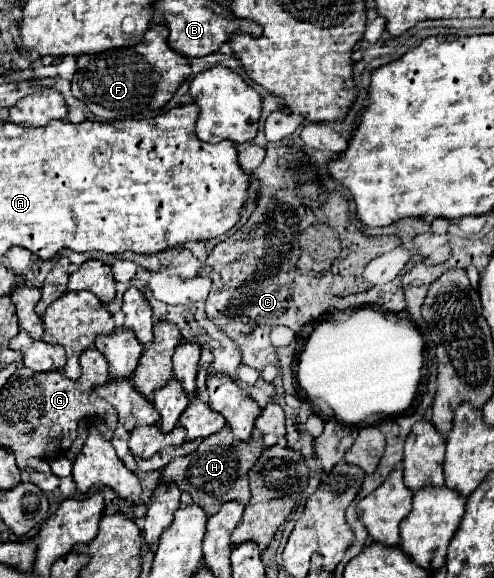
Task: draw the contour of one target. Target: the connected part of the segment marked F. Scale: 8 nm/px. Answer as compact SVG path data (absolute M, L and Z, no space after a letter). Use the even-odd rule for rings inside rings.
M153 24L145 32L143 40L135 48L123 50L121 56L79 56L77 72L71 80L73 96L81 100L99 120L149 118L151 112L171 100L175 90L191 72L187 58L167 46L167 34L167 26Z

